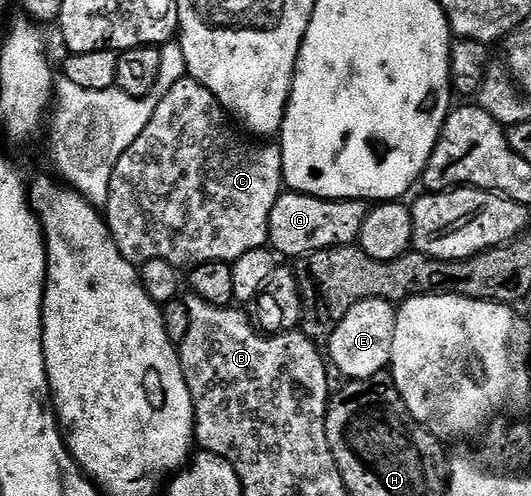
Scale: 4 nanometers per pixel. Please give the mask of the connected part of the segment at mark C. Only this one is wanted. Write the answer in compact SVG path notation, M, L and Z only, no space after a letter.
M186 77L182 81L178 81L174 85L174 89L170 89L170 93L160 96L160 104L158 109L154 109L154 117L150 117L150 125L146 125L146 129L142 129L139 137L120 154L120 159L114 165L112 180L109 183L106 222L109 231L112 232L112 239L118 245L118 249L123 253L125 259L137 265L151 259L165 259L181 269L191 269L200 263L209 263L210 261L233 264L238 257L242 257L242 253L250 253L250 249L258 249L269 242L270 213L280 200L284 177L280 148L276 145L244 147L239 133L231 131L224 124L224 119L226 120L224 107L214 97L214 93L210 93L210 89L203 87L197 79Z

